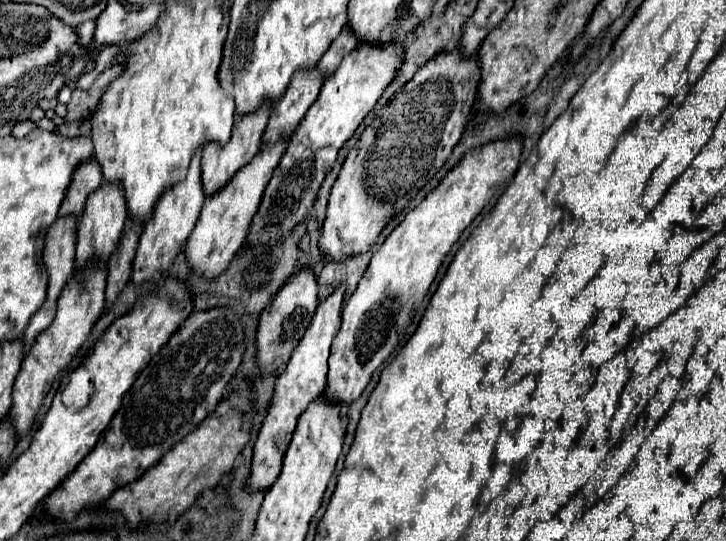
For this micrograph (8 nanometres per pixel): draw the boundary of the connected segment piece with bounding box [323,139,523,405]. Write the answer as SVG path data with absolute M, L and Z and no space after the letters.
M511 139L485 145L481 151L469 151L377 249L343 309L341 329L331 345L325 399L351 405L361 397L371 373L393 353L409 327L453 243L485 209L495 191L507 183L507 177L515 175L521 161L521 147L523 143L519 139Z

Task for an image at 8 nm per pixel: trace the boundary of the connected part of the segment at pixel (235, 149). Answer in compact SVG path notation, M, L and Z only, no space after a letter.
M257 111L257 115L249 115L249 119L241 119L241 123L235 123L231 139L225 147L205 147L201 157L201 181L207 197L219 193L233 179L233 175L245 165L249 165L251 159L259 153L261 131L265 131L267 119L269 119L269 111Z

